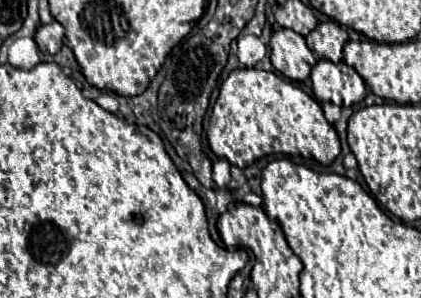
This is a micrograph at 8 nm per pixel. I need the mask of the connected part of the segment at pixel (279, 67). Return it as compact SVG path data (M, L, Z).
M277 29L271 37L271 63L275 71L291 81L305 81L317 59L307 47L305 37L291 29Z

